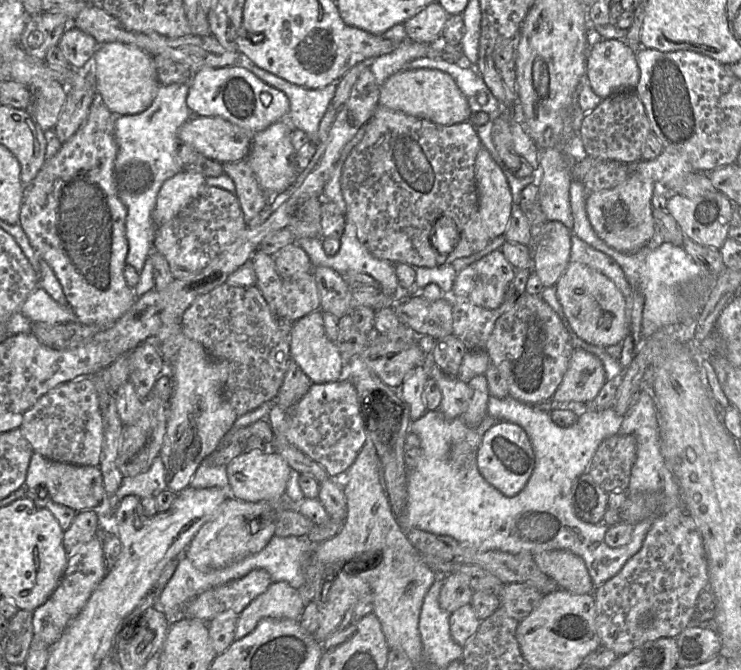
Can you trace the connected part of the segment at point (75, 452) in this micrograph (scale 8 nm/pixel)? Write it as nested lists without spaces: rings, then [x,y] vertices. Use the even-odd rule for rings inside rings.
[[[93,376],[66,382],[40,397],[25,413],[20,428],[34,452],[47,459],[99,467],[104,434]]]

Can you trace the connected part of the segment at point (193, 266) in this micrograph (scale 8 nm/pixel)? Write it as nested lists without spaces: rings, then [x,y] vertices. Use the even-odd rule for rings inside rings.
[[[206,185],[175,217],[156,228],[153,250],[163,255],[175,279],[188,279],[211,263],[245,227],[244,214],[235,193]]]

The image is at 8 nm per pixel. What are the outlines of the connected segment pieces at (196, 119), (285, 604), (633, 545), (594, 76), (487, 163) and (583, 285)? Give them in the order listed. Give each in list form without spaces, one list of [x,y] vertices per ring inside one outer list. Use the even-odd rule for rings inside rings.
[[[192,115],[178,132],[180,143],[219,163],[245,160],[253,134],[222,117]]]
[[[272,582],[267,590],[256,597],[239,615],[234,638],[239,640],[251,633],[264,618],[299,620],[305,602],[300,592],[286,582]]]
[[[491,395],[488,401],[488,415],[477,428],[469,428],[461,417],[448,419],[439,409],[426,411],[410,423],[409,431],[420,438],[421,457],[417,466],[407,471],[407,507],[405,513],[398,518],[398,523],[403,530],[414,528],[434,535],[450,536],[460,544],[478,551],[498,550],[512,554],[529,552],[535,555],[542,551],[568,550],[583,558],[594,586],[599,587],[618,573],[640,550],[656,516],[646,517],[635,524],[632,537],[627,544],[611,548],[604,541],[608,529],[604,520],[591,524],[580,520],[574,513],[571,502],[573,483],[586,472],[598,446],[606,438],[619,432],[623,419],[614,407],[601,411],[587,409],[579,413],[574,425],[561,427],[552,421],[547,407],[527,404],[510,395],[503,398]],[[498,421],[509,421],[521,426],[530,438],[534,450],[533,472],[524,488],[512,497],[505,496],[490,485],[477,468],[477,452],[482,436]]]
[[[602,39],[588,50],[586,75],[594,92],[602,99],[636,90],[640,79],[637,51],[626,41]]]
[[[483,146],[475,163],[482,224],[492,239],[505,235],[512,217],[513,196],[501,167]]]
[[[570,261],[555,288],[564,314],[579,338],[603,348],[623,342],[628,332],[626,297],[610,278],[587,265]]]

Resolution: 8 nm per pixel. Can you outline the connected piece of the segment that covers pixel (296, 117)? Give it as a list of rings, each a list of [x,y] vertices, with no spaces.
[[[250,63],[249,65],[233,65],[233,66],[244,66],[246,69],[250,70],[257,77],[259,77],[262,81],[264,81],[268,85],[283,92],[287,96],[289,103],[290,103],[290,110],[287,115],[287,121],[289,122],[291,127],[293,129],[299,129],[299,130],[304,131],[307,134],[307,136],[309,137],[310,141],[313,142],[313,144],[316,145],[318,143],[316,140],[316,135],[318,132],[319,124],[334,97],[335,90],[336,90],[335,83],[328,84],[327,86],[322,87],[322,88],[309,89],[309,88],[305,88],[305,87],[301,87],[301,86],[292,84],[292,83],[284,80],[283,78],[280,78],[264,69],[261,69],[260,67],[258,67],[257,65],[252,64],[252,63]]]

